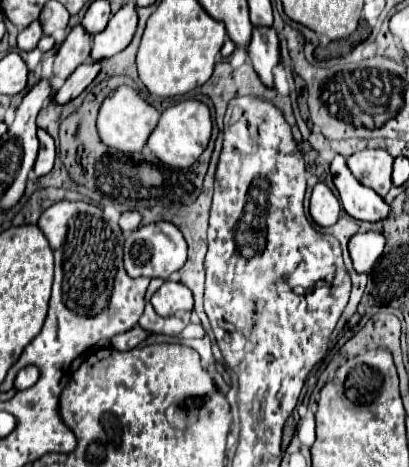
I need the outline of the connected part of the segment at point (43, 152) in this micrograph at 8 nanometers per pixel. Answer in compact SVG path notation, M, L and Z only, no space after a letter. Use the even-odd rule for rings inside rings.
M38 129L38 141L40 141L40 151L38 151L38 159L36 159L36 165L34 165L34 173L38 177L42 177L54 165L56 145L54 145L54 139L44 129Z

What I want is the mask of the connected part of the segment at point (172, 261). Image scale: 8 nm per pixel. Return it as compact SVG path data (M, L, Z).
M168 221L150 223L144 227L138 227L130 237L124 241L124 269L126 273L136 277L160 277L168 279L174 271L178 271L186 263L186 243L180 229Z

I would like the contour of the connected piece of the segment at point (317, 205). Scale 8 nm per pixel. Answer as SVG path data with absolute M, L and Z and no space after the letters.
M316 183L310 197L310 217L320 227L330 227L340 217L340 201L324 183Z

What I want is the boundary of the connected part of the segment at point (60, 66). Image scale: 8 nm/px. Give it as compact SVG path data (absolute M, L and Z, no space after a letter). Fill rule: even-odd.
M76 25L60 45L52 73L58 79L68 79L78 65L88 61L90 61L90 35L82 29L82 25Z

